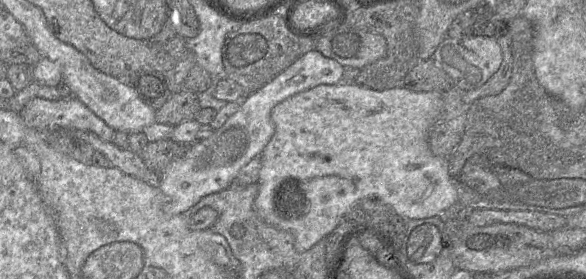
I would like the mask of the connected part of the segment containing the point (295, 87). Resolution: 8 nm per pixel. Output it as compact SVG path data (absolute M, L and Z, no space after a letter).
M314 49L301 56L267 84L247 95L241 100L239 110L233 114L223 126L214 130L207 137L188 145L185 148L184 153L172 161L164 171L158 175L157 186L166 197L163 211L170 216L183 214L190 209L190 207L198 203L203 197L221 192L230 187L241 168L255 157L259 157L274 135L275 127L271 120L272 109L278 103L297 93L312 89L319 85L339 84L342 81L343 73L344 67L340 63L333 59L326 58Z

